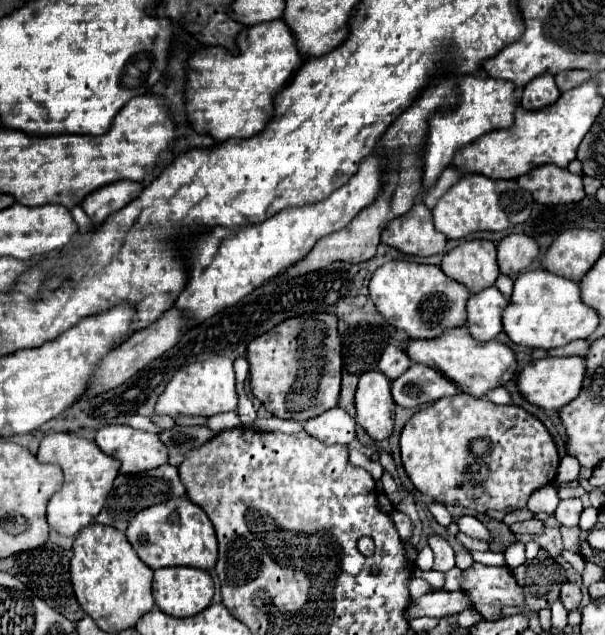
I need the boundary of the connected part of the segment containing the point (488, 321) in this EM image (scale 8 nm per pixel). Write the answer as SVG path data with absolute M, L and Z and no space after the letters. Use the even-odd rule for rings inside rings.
M487 287L481 293L471 295L467 305L467 329L477 341L491 341L503 331L503 311L509 301L497 287Z

